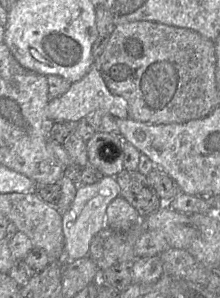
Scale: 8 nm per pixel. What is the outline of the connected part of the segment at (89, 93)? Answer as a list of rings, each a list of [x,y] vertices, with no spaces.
[[[98,58],[79,81],[71,83],[64,94],[50,98],[47,105],[49,121],[77,123],[96,110],[103,110],[115,118],[129,117],[125,100],[107,88]]]

